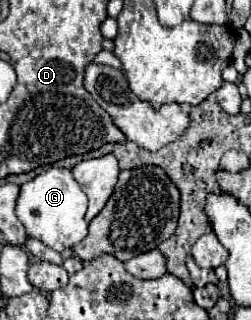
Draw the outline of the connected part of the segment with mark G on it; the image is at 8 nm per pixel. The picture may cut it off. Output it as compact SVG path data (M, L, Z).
M52 165L46 169L46 173L34 177L30 183L24 183L20 187L16 215L26 227L28 237L42 241L54 251L64 251L68 247L74 247L88 235L88 223L84 221L86 205L88 199L82 187L72 177L72 171Z

